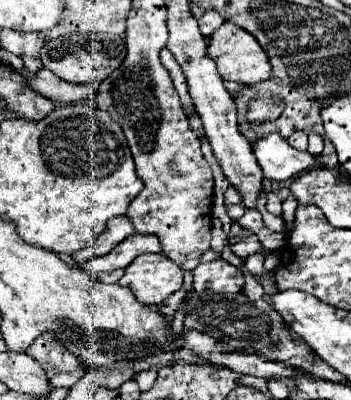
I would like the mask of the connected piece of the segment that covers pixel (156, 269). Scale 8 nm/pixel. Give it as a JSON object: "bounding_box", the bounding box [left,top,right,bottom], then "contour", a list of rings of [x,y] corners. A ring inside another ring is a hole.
{"bounding_box":[117,254,183,306],"contour":[[[143,254],[125,268],[117,284],[129,288],[139,302],[157,306],[183,286],[183,270],[165,254]]]}

